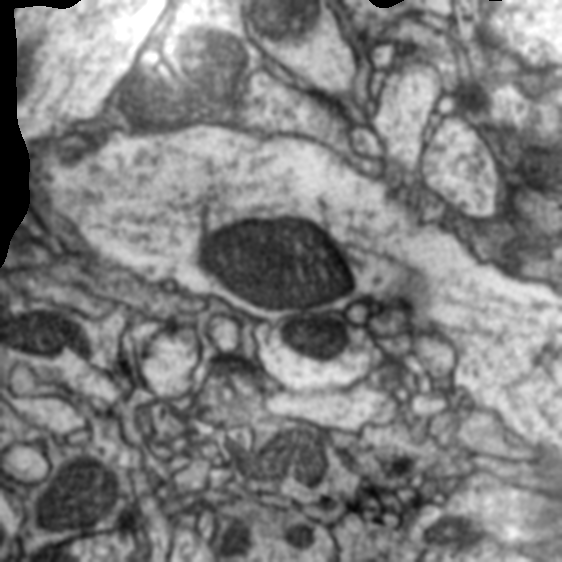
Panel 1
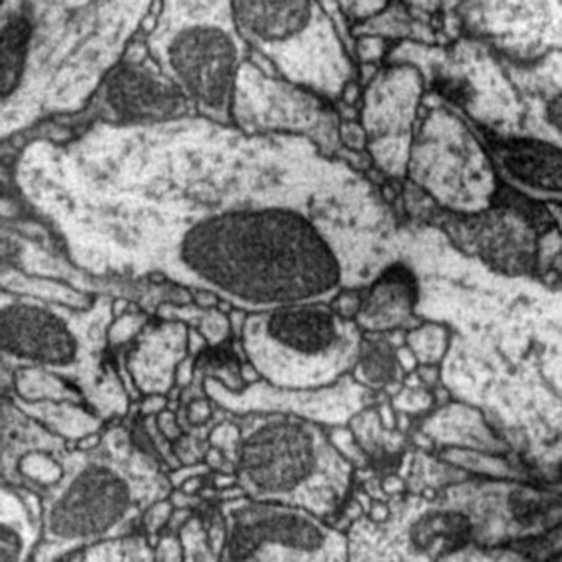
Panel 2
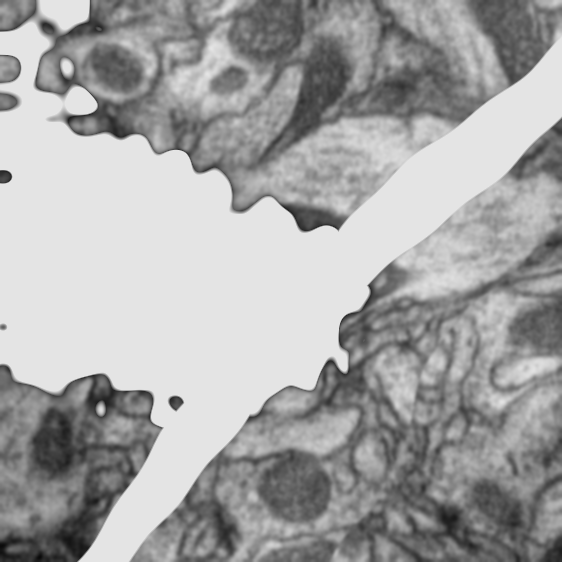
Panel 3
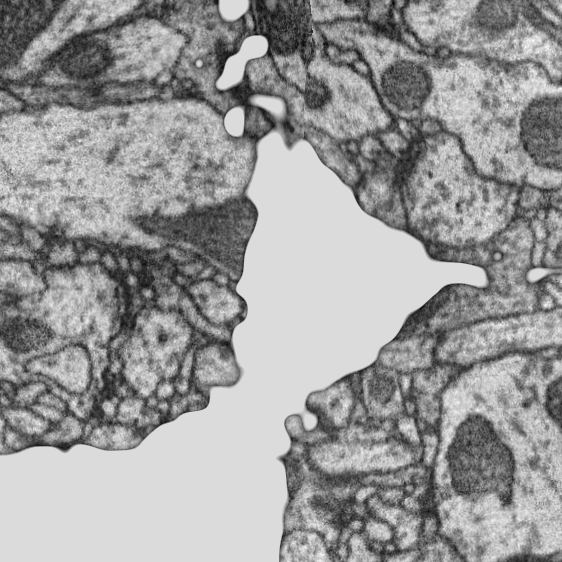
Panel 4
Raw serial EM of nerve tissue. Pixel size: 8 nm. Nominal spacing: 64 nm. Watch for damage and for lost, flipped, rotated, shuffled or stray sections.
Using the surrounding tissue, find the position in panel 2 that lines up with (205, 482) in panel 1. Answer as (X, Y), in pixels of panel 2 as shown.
(217, 489)

